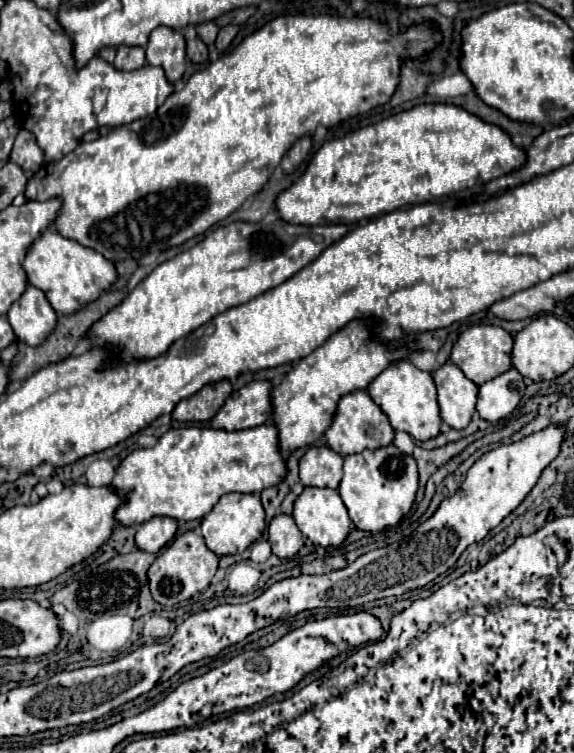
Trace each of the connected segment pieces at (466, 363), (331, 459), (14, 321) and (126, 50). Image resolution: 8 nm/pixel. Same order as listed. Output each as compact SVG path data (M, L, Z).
M480 324L480 326L472 326L466 332L462 332L452 348L450 360L464 372L466 378L470 378L474 384L484 384L496 376L500 376L502 372L506 372L512 366L512 334L506 332L500 326L492 326L492 324Z
M328 446L310 448L300 460L300 482L316 488L338 488L342 480L342 456Z
M28 286L6 316L16 338L28 346L40 346L54 332L58 322L46 294L36 286Z
M118 46L118 54L114 60L116 70L138 70L146 64L146 54L142 46Z

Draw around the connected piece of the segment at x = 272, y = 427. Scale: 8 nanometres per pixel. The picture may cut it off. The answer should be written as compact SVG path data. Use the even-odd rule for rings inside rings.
M268 422L234 432L198 426L172 428L152 448L134 450L122 460L112 486L126 502L118 508L116 520L132 526L154 516L170 516L176 520L204 518L220 496L228 492L262 492L264 488L280 484L286 472L276 424Z

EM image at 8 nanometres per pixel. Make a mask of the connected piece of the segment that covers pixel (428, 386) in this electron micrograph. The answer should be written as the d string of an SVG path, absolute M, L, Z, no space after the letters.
M410 360L392 362L384 372L380 372L374 378L374 382L368 386L368 394L390 418L390 424L394 430L404 430L412 438L422 440L422 442L436 438L440 434L442 418L440 418L440 408L436 400L434 380L430 372L416 368Z

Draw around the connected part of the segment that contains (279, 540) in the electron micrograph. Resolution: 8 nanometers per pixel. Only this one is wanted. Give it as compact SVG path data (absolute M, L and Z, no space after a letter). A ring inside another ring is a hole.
M280 514L268 524L268 542L278 558L292 558L302 546L304 538L292 516Z

